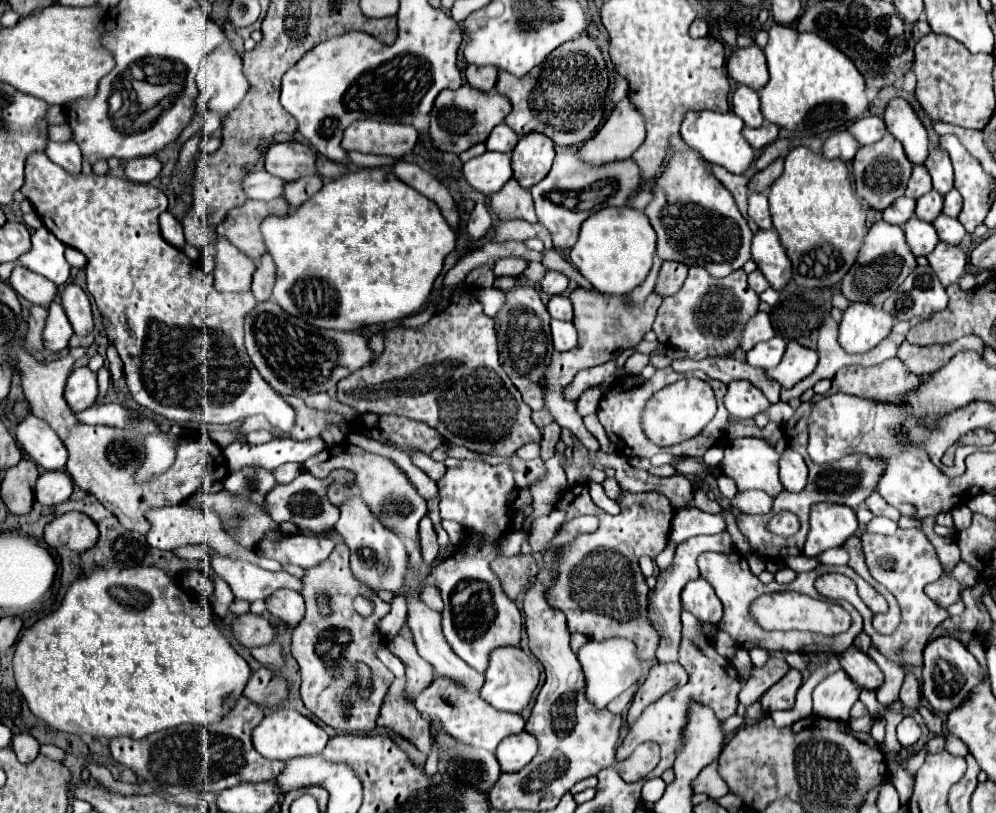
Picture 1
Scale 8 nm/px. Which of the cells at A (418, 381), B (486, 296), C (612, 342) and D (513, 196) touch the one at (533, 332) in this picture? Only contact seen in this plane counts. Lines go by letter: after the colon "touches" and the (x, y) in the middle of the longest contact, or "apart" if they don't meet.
A: touches (505, 371)
B: touches (503, 305)
C: touches (545, 379)
D: apart

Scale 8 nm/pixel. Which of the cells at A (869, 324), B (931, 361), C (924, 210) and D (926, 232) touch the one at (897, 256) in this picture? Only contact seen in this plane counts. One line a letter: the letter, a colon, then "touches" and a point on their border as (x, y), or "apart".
A: touches (868, 303)
B: apart
C: apart
D: touches (907, 243)

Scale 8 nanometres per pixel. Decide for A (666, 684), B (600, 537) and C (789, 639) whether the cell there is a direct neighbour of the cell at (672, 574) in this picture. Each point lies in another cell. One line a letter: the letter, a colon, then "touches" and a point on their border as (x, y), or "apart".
A: touches (667, 663)
B: touches (653, 625)
C: touches (710, 551)

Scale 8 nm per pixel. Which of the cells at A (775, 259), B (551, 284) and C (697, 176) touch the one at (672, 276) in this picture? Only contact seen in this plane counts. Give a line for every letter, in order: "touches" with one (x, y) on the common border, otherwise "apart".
A: apart
B: apart
C: touches (677, 262)

